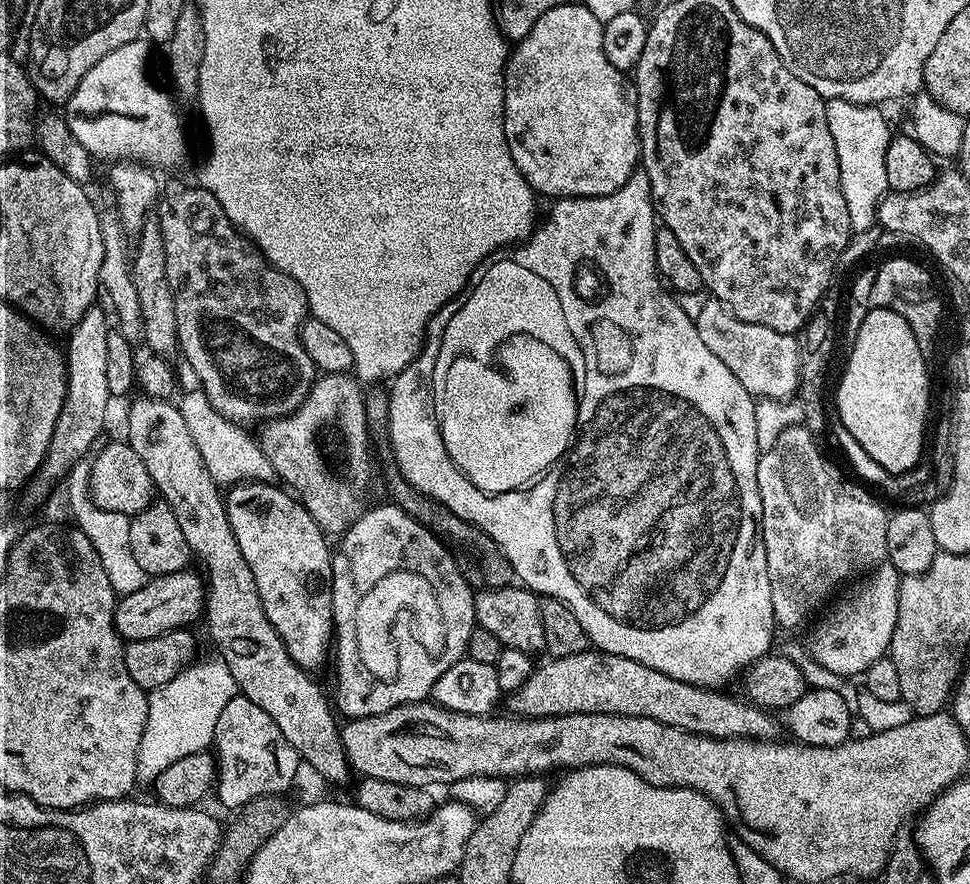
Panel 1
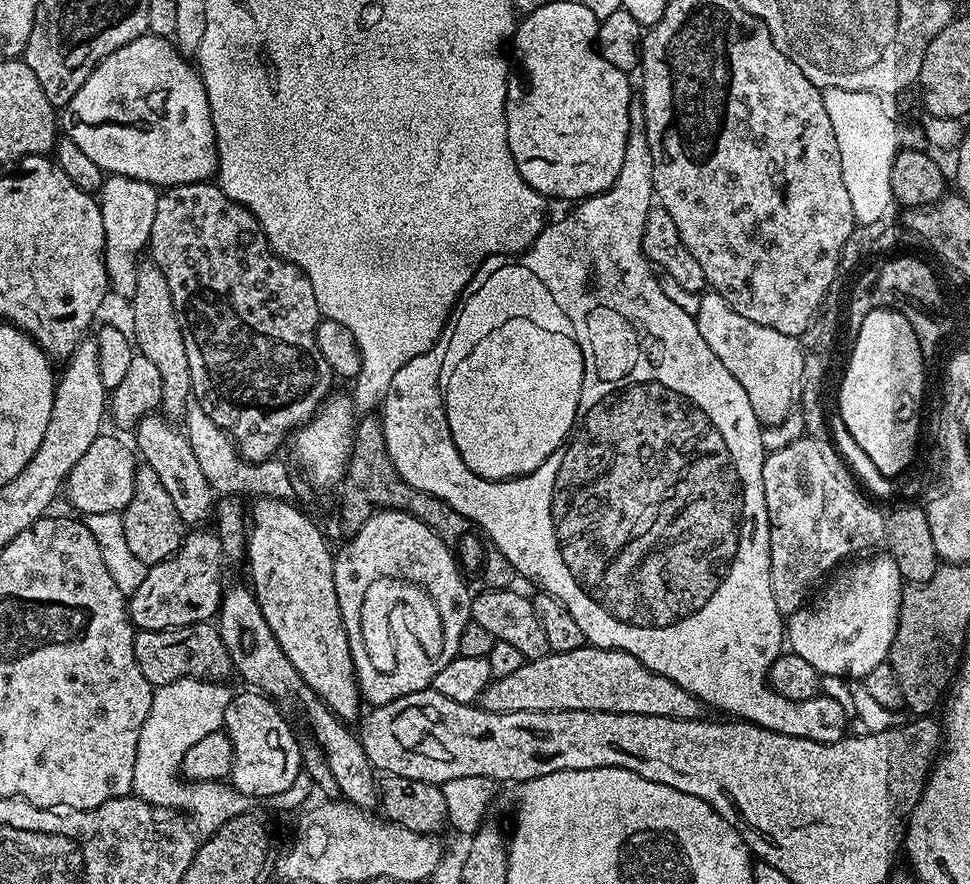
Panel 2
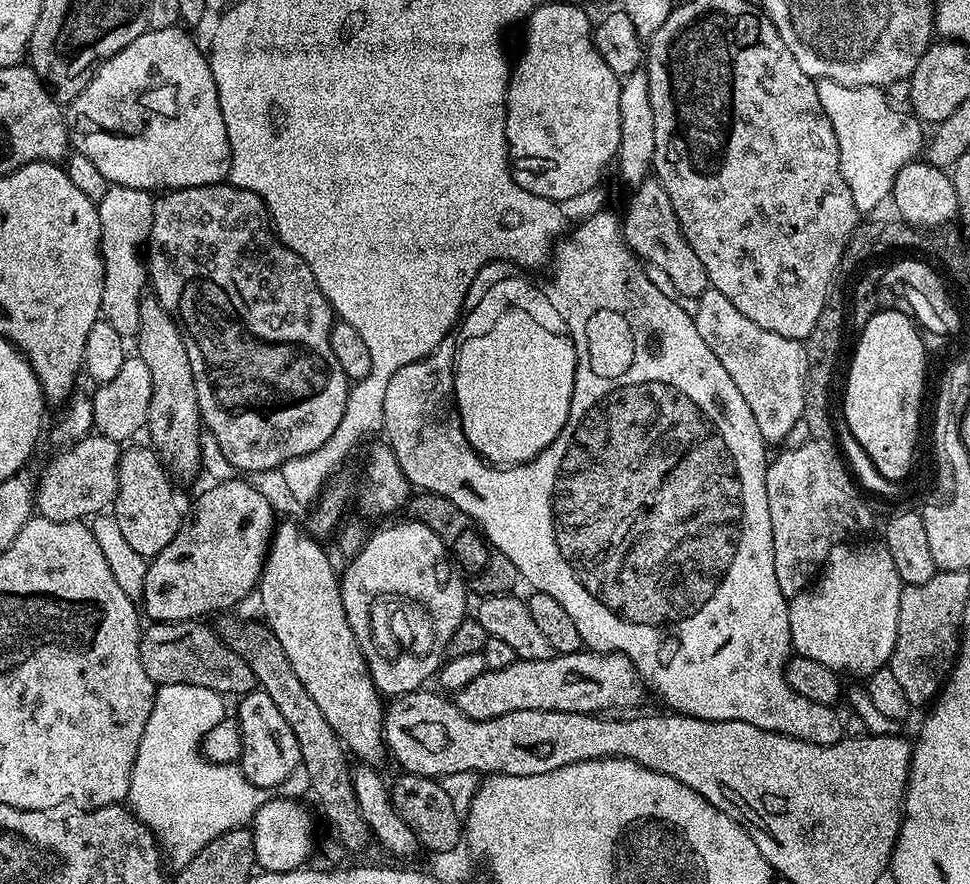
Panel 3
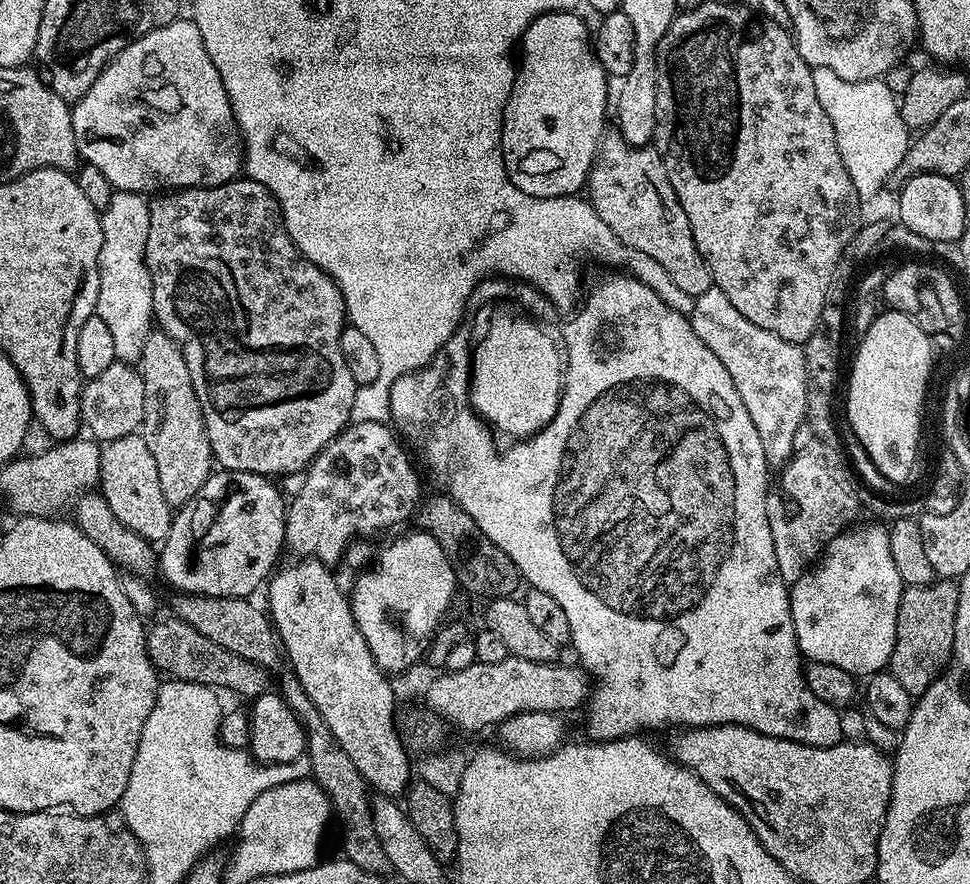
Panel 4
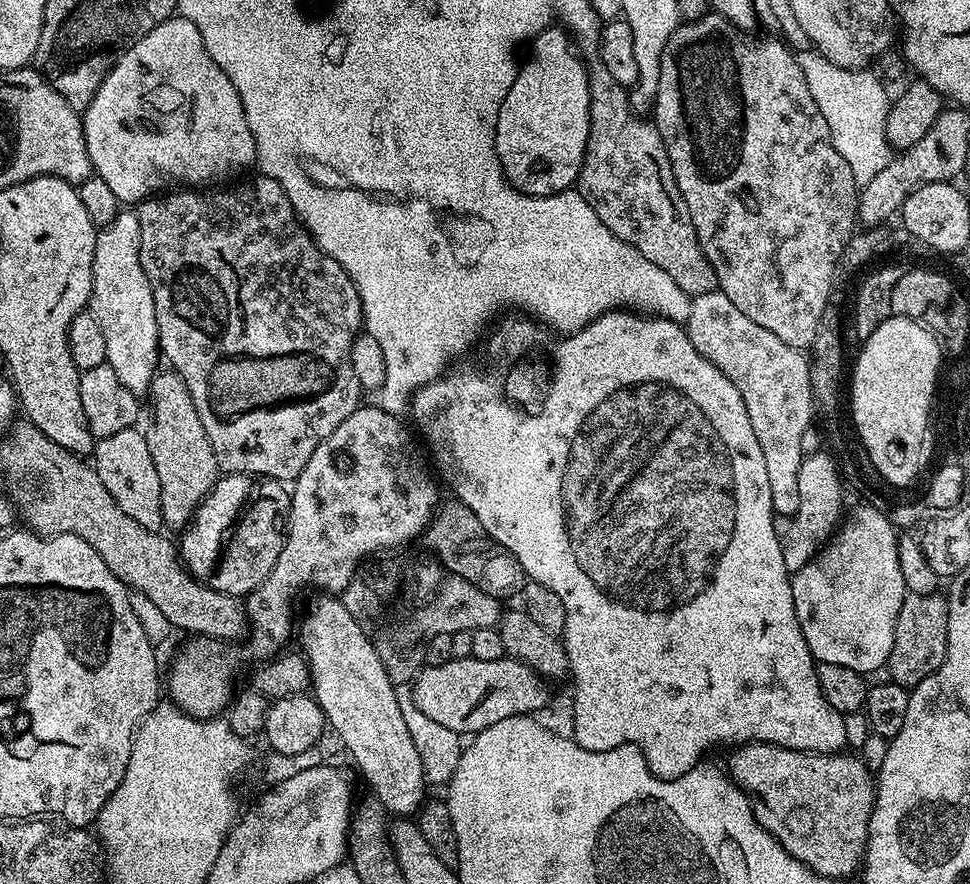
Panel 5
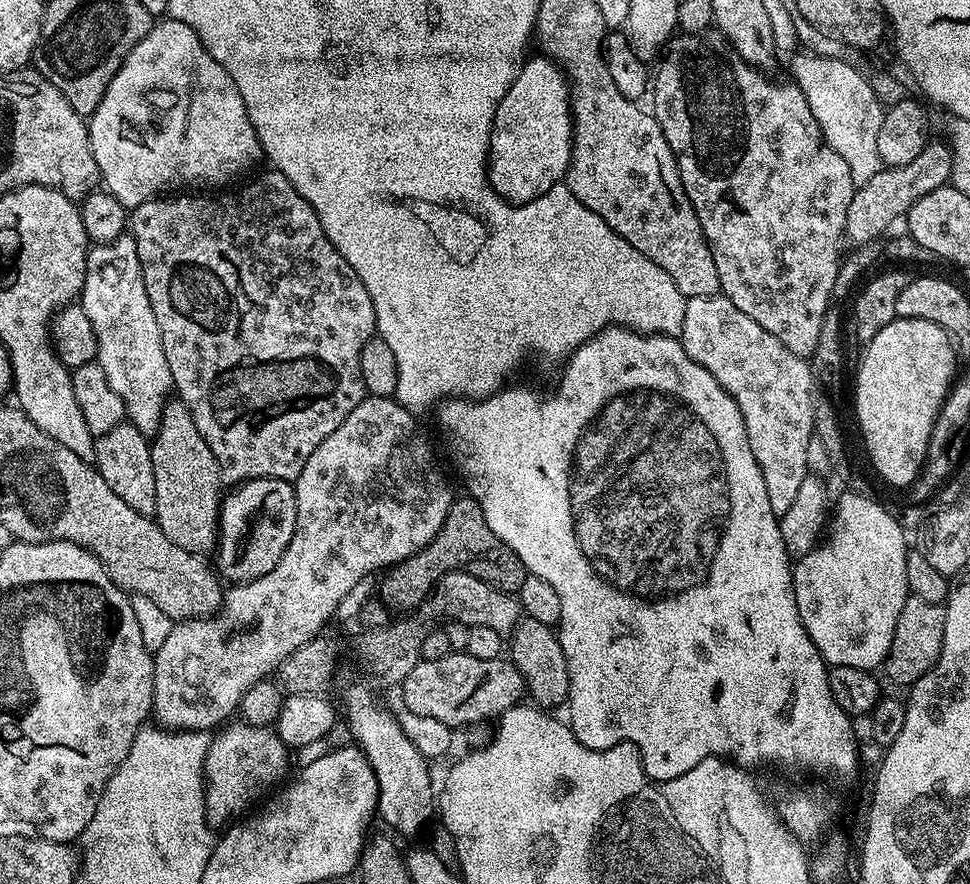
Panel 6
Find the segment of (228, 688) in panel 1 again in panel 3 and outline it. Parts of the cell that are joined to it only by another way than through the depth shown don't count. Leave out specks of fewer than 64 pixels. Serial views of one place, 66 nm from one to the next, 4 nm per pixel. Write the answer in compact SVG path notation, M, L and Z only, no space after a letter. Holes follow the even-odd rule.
M165 684L157 687L154 706L150 710L150 718L146 722L146 730L142 730L142 742L138 742L138 754L134 758L134 770L132 781L128 791L127 803L130 805L137 818L155 832L157 841L163 855L172 859L174 867L181 868L206 842L214 842L218 834L222 834L231 828L243 828L256 815L256 811L263 806L260 796L270 796L269 789L256 788L253 784L245 783L244 808L232 808L232 796L236 788L232 780L224 776L220 780L221 769L213 766L204 759L200 744L204 736L210 734L211 728L218 726L220 720L225 719L225 697L214 690L206 690L202 686L190 686L189 684Z

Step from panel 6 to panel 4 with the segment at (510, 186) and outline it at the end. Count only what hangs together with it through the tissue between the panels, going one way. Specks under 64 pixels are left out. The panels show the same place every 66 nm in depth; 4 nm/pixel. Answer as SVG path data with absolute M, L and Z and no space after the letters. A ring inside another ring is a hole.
M575 11L547 12L528 27L522 37L524 53L518 56L516 80L504 107L500 153L510 182L534 198L575 196L588 183L596 152L606 134L604 114L610 110L610 77L600 64L590 39L590 28Z

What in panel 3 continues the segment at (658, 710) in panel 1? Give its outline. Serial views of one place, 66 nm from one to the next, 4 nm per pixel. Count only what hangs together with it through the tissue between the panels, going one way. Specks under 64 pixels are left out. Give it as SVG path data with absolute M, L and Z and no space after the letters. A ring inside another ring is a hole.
M581 650L570 654L554 654L541 660L517 659L510 666L493 672L484 671L466 687L455 693L454 703L472 720L489 720L514 710L554 710L574 714L604 714L607 708L632 708L646 693L646 685L638 670L621 652Z

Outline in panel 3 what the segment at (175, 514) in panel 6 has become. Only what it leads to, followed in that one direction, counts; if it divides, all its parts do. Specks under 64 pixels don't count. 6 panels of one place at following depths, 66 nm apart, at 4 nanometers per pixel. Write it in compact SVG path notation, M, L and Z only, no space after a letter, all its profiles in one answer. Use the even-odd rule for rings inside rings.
M145 294L140 298L140 329L134 337L135 355L141 356L150 366L150 379L154 382L154 390L150 396L150 414L146 425L146 433L152 441L151 447L158 453L167 471L173 477L181 476L184 480L192 480L200 476L200 437L202 421L198 394L194 386L194 370L190 370L190 354L186 354L186 342L176 325L175 318L170 315L156 299L155 295Z

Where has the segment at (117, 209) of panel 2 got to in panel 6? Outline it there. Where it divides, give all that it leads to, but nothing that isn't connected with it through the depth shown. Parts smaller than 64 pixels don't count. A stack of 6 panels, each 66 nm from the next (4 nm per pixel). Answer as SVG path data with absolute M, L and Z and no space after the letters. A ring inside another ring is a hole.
M125 234L105 244L89 247L84 289L80 291L78 303L82 310L86 310L86 318L90 318L94 326L95 363L102 366L102 374L106 374L106 382L110 382L110 390L122 398L127 419L136 429L149 438L155 436L160 428L162 410L173 391L172 375L166 354L162 350L162 334L158 330L158 322L146 294L146 282L142 278L142 266L138 262L138 246L132 235Z

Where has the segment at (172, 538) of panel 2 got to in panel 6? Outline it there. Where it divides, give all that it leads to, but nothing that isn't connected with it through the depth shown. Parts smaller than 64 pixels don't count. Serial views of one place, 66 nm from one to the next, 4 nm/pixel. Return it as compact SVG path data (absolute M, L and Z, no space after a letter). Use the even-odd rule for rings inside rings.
M131 422L114 426L114 430L106 430L106 434L96 437L94 467L96 471L102 474L102 478L106 478L106 486L110 486L110 490L114 490L114 494L118 494L118 498L122 498L122 502L126 502L126 506L131 506L132 509L138 510L138 514L142 514L143 516L155 517L152 445L149 437L139 432Z

